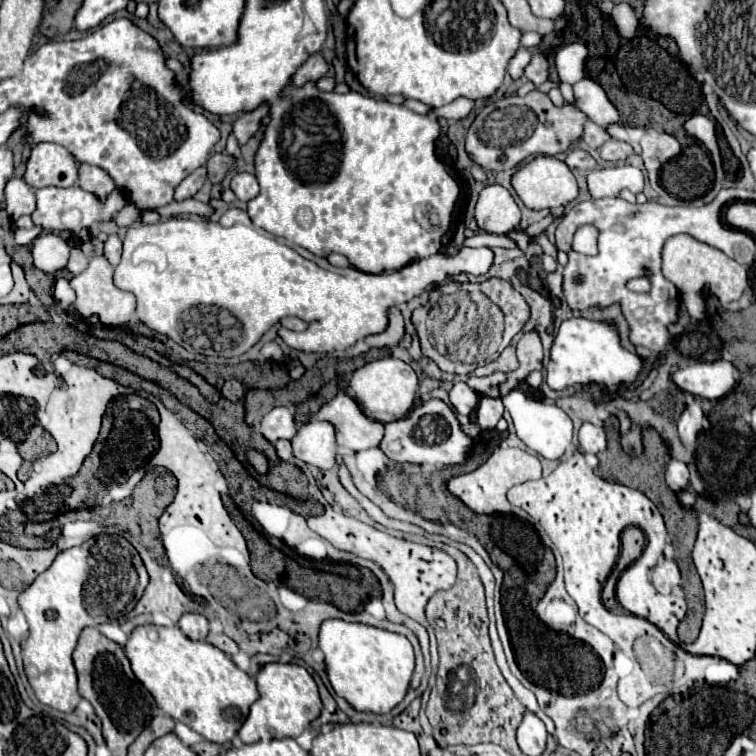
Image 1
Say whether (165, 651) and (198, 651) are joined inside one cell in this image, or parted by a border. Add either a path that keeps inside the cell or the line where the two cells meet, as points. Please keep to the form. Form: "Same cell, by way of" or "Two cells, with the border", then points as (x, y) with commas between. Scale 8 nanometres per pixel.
Same cell, by way of (181, 653)

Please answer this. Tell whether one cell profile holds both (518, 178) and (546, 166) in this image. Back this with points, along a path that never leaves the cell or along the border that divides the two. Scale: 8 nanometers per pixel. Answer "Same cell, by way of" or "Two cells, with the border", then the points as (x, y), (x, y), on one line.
Same cell, by way of (534, 180)

